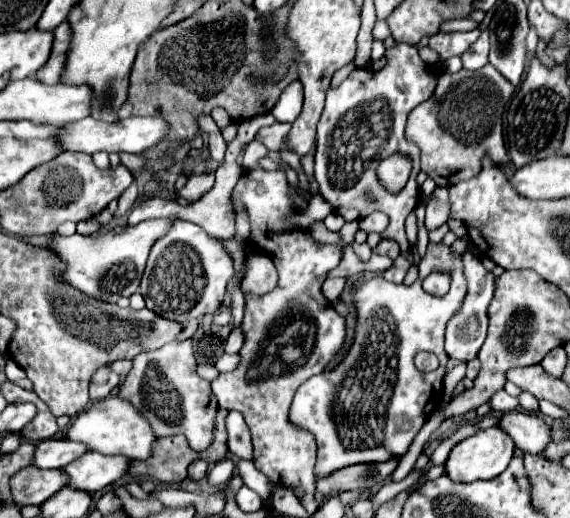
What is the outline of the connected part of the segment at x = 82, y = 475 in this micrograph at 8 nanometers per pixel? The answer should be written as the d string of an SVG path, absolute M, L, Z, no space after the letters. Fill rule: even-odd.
M85 453L77 457L73 463L61 467L61 471L69 477L67 487L97 493L113 481L117 481L121 475L125 475L127 465L129 461L119 455L113 457L101 453Z

